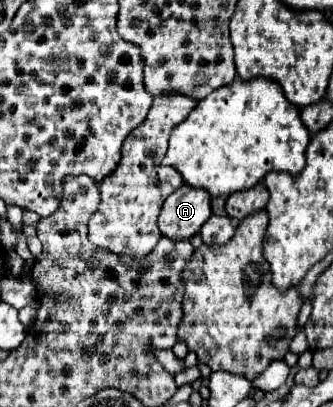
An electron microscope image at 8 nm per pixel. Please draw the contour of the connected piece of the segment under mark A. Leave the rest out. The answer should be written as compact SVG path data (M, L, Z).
M184 187L174 191L162 205L158 227L162 235L170 239L190 239L200 231L200 227L212 215L210 195L206 191L194 191L194 187Z

